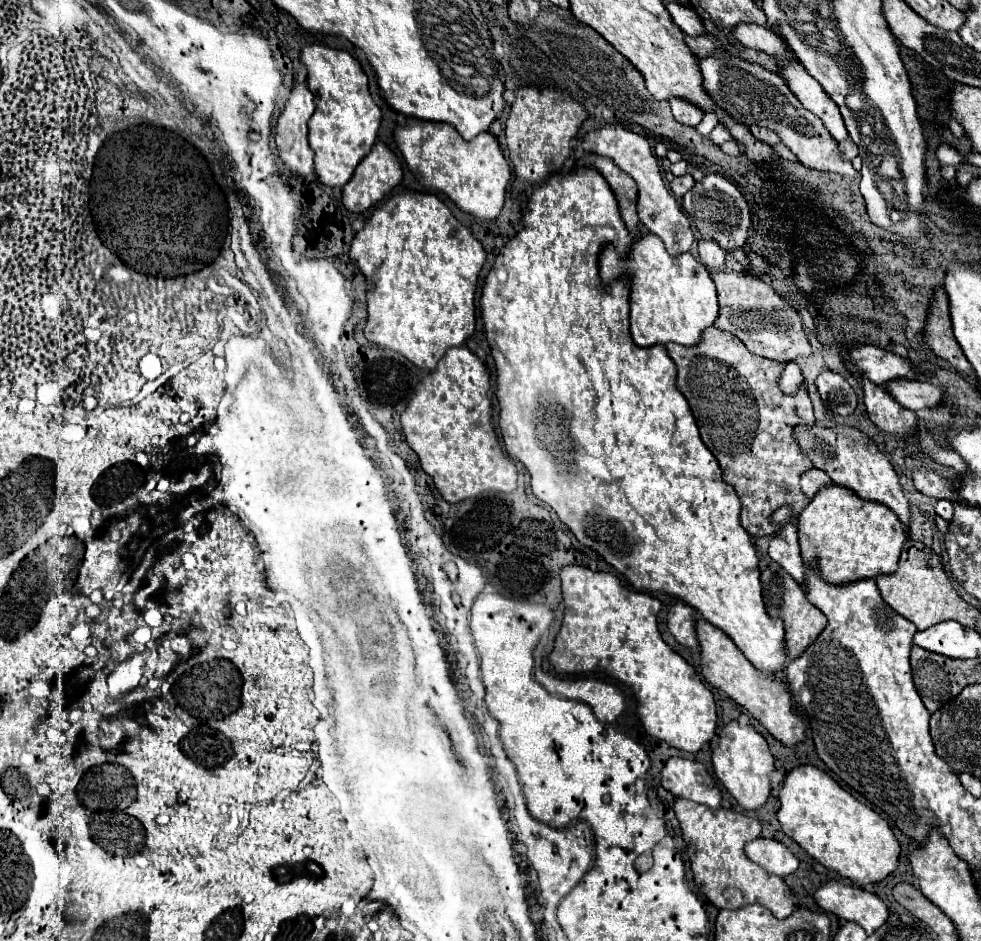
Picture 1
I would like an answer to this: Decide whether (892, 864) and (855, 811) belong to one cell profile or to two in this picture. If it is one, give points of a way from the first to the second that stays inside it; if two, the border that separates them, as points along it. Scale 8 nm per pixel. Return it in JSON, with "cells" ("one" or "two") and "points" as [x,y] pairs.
{"cells":"one","points":[[874,839]]}

